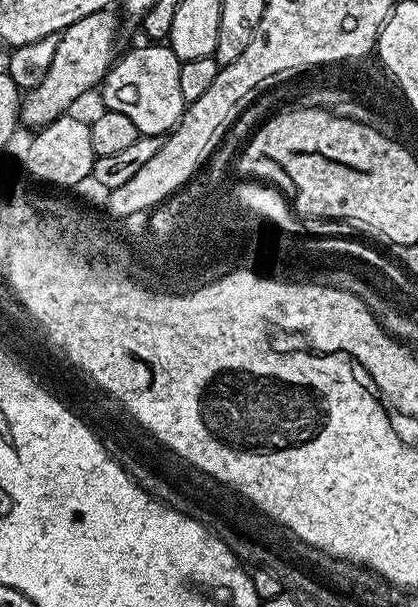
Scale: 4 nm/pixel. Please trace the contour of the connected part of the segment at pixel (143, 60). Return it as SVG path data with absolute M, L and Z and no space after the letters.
M147 46L151 47L135 47L128 55L120 54L112 62L111 70L101 84L102 106L109 111L125 113L125 117L137 125L140 135L163 137L175 130L185 110L179 81L181 61L170 46Z

